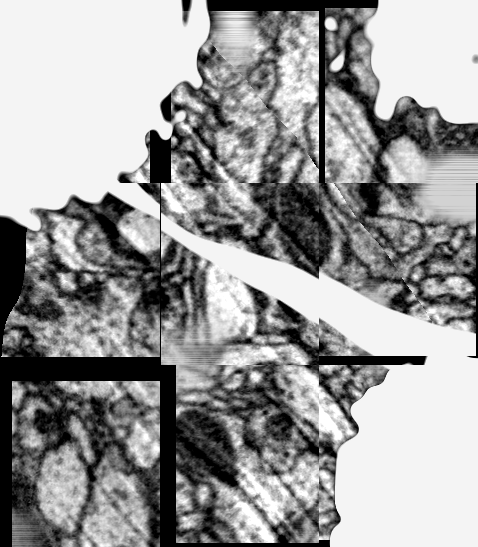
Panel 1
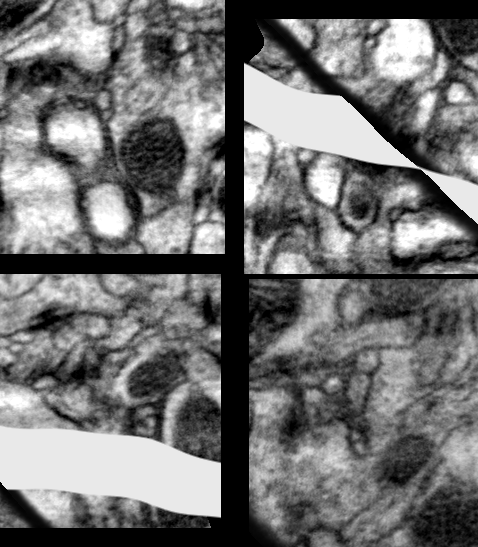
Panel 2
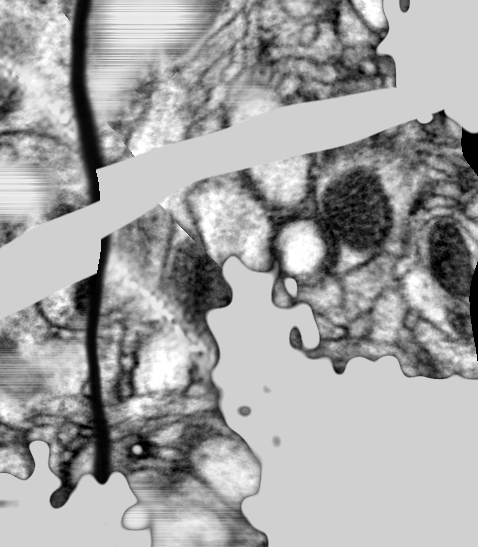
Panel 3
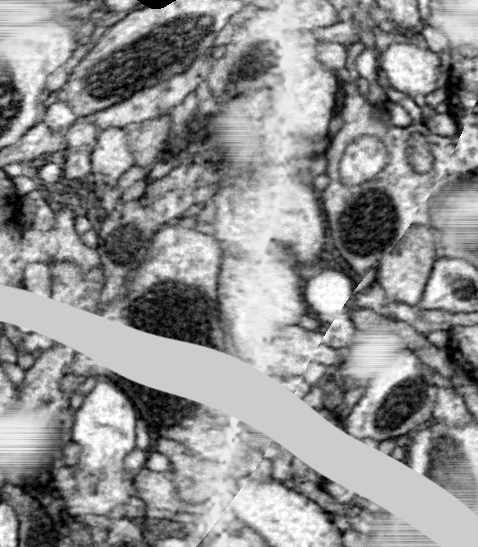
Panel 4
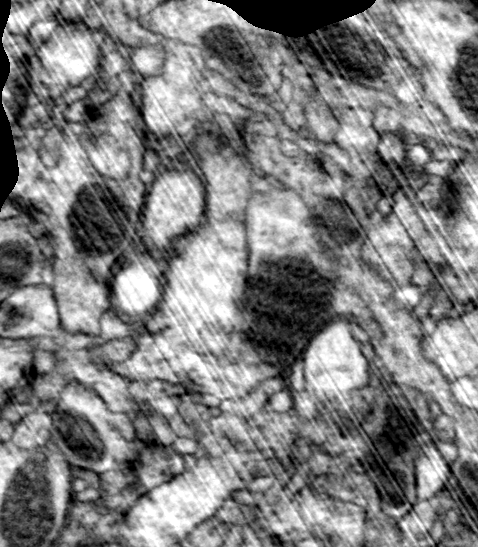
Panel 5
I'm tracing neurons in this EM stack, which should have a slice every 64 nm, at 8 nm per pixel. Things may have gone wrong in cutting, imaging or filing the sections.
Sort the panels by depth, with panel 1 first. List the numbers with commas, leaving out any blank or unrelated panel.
1, 3, 2, 5, 4

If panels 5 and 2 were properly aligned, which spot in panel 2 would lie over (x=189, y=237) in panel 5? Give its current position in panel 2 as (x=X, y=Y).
(x=60, y=163)

